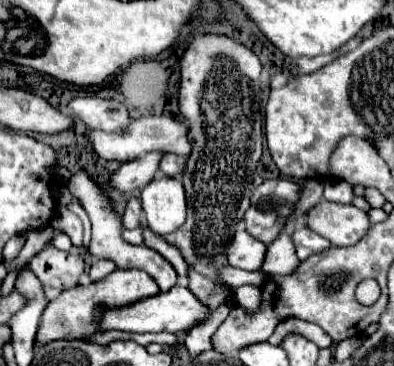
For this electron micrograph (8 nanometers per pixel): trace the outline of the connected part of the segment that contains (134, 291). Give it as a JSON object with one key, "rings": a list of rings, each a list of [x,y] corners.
{"rings":[[[115,269],[111,275],[107,275],[105,279],[97,281],[97,283],[91,283],[87,287],[81,287],[81,285],[71,287],[71,289],[63,291],[57,299],[49,301],[49,305],[45,307],[39,331],[35,335],[33,349],[41,347],[49,341],[55,341],[55,339],[85,339],[95,333],[103,333],[103,331],[99,331],[99,319],[105,309],[129,307],[131,303],[137,303],[139,299],[147,299],[157,293],[159,293],[157,283],[139,269],[127,269],[127,271]]]}

